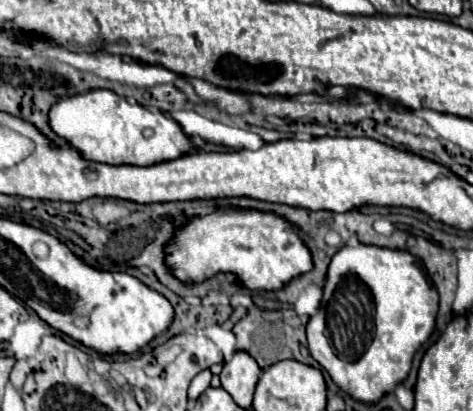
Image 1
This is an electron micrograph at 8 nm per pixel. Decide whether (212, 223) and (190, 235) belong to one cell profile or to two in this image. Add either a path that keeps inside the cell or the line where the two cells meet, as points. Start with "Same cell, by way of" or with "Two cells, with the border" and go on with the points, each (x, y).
Same cell, by way of (201, 225)

